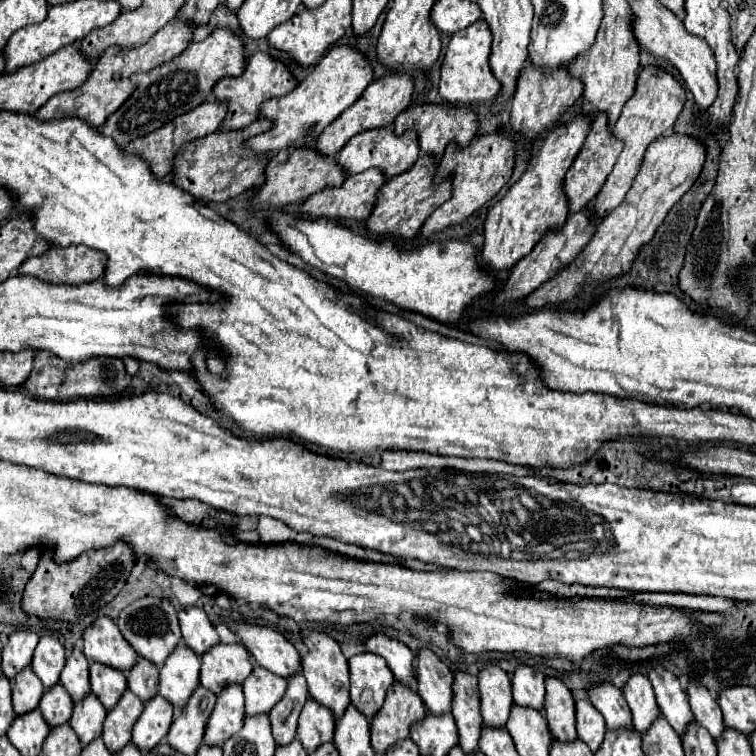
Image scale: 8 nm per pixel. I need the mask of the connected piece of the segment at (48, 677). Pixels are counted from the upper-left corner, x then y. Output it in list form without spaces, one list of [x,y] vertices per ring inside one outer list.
[[[41,637],[33,655],[31,669],[41,679],[45,689],[51,689],[59,683],[61,669],[65,667],[65,649],[53,637]]]

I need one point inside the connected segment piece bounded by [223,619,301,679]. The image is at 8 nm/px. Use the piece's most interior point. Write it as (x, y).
(269, 648)

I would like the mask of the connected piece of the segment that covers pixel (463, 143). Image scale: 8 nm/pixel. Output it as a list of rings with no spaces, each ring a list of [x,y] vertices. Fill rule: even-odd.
[[[415,105],[405,109],[393,123],[393,133],[395,135],[403,135],[405,131],[411,129],[411,121],[413,121],[413,131],[417,133],[419,139],[419,149],[421,153],[429,153],[435,161],[441,161],[445,147],[449,143],[457,143],[457,147],[467,147],[477,131],[477,117],[473,111],[469,111],[467,107],[453,107],[453,105]]]

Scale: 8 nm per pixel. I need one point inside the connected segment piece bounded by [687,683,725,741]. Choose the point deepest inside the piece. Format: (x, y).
(704, 707)

